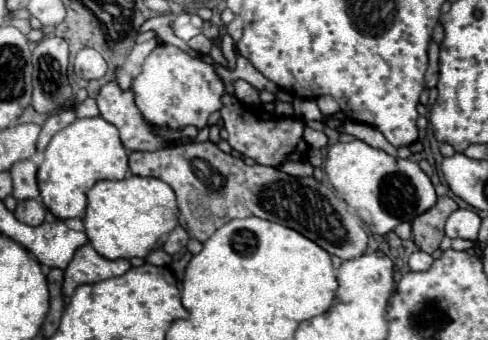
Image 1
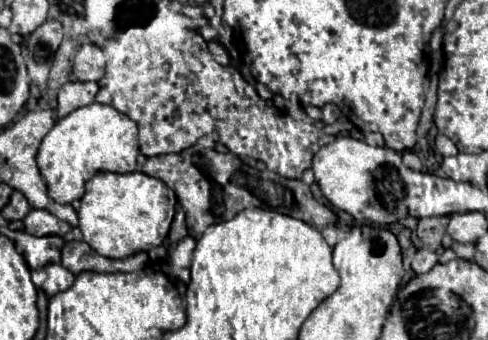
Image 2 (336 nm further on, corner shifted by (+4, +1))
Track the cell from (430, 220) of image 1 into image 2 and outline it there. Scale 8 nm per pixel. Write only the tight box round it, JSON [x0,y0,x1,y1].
[418,216,448,250]

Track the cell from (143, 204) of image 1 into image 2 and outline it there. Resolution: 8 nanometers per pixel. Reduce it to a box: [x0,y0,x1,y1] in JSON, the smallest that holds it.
[78,172,177,258]

